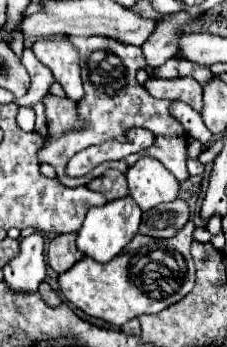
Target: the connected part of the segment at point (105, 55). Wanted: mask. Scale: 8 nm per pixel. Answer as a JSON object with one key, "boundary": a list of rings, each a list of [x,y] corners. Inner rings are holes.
{"boundary":[[[90,36],[90,38],[68,38],[74,48],[78,48],[78,58],[80,58],[80,74],[82,74],[82,84],[86,90],[86,96],[78,102],[78,114],[80,118],[86,122],[86,126],[78,132],[68,132],[64,136],[56,136],[56,138],[48,138],[46,148],[42,148],[42,152],[38,154],[42,162],[54,166],[58,180],[64,186],[76,188],[76,186],[86,186],[90,180],[100,177],[108,169],[116,169],[123,173],[133,166],[133,164],[145,155],[152,156],[156,160],[160,160],[180,182],[188,180],[190,174],[186,170],[186,142],[188,136],[182,130],[180,122],[172,118],[170,114],[170,100],[156,100],[148,94],[148,90],[144,86],[138,84],[136,80],[136,70],[144,66],[144,58],[142,58],[142,50],[134,48],[134,46],[126,46],[114,38],[106,38],[106,36]],[[130,128],[146,128],[155,136],[154,144],[144,150],[144,152],[132,154],[123,161],[109,161],[97,166],[88,176],[82,178],[70,178],[66,176],[66,162],[80,150],[92,146],[92,144],[102,144],[108,140],[124,140],[126,132]]]}

